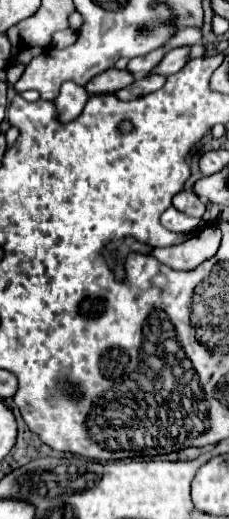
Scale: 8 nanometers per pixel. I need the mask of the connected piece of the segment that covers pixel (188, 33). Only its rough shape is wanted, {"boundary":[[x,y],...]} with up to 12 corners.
{"boundary":[[183,28],[163,48],[193,46],[201,40],[201,30]]}

